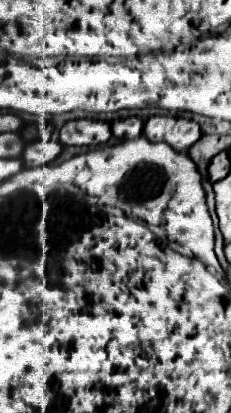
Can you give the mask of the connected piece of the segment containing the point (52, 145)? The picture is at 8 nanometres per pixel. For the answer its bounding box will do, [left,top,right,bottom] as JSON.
[21,140,61,168]

